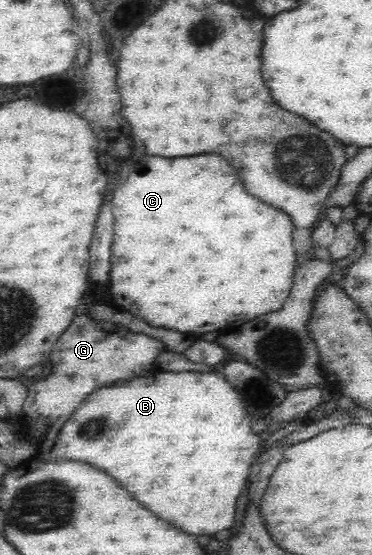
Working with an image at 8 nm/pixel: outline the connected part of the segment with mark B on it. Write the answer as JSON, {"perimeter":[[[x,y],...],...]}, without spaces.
{"perimeter":[[[165,372],[157,378],[135,378],[127,386],[91,394],[91,402],[83,402],[64,424],[45,461],[71,459],[93,464],[115,478],[155,516],[185,526],[181,530],[193,536],[215,534],[235,526],[235,502],[245,486],[249,466],[263,445],[259,434],[251,436],[239,430],[246,414],[239,394],[218,372]]]}

